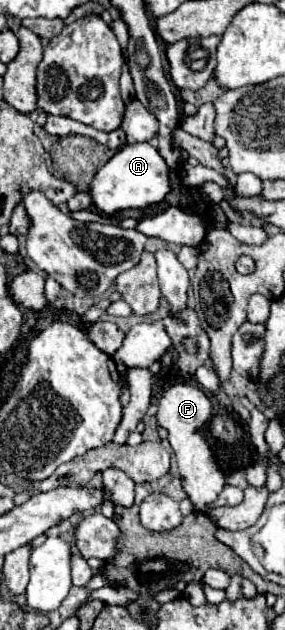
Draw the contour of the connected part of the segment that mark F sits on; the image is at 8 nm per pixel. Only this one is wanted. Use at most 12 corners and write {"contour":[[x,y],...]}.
{"contour":[[175,384],[159,400],[183,490],[195,512],[225,486],[203,434],[211,400]]}

